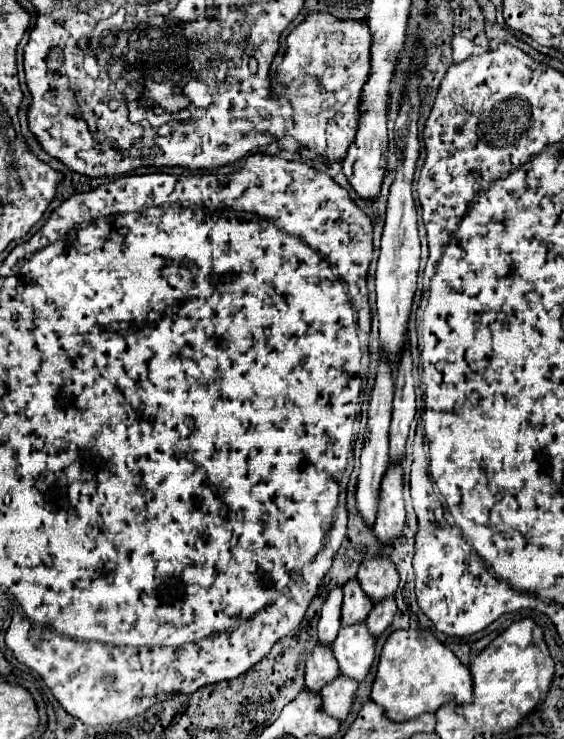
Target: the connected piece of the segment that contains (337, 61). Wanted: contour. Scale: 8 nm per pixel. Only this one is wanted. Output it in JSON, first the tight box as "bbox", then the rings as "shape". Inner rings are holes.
{"bbox":[278,12,370,162],"shape":[[[312,12],[296,30],[290,32],[286,38],[288,50],[284,54],[282,64],[278,66],[278,80],[290,90],[288,98],[292,100],[294,108],[294,140],[306,146],[312,156],[322,156],[330,162],[340,162],[354,140],[356,126],[358,126],[358,102],[362,94],[362,86],[370,76],[370,32],[366,22],[354,20],[336,20],[330,14],[316,14]]]}

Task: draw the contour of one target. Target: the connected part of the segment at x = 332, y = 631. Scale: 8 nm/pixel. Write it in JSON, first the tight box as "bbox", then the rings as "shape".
{"bbox":[318,588,342,644],"shape":[[[342,588],[330,590],[324,600],[320,622],[318,622],[318,636],[322,644],[332,644],[338,630],[340,630],[340,608],[342,608]]]}

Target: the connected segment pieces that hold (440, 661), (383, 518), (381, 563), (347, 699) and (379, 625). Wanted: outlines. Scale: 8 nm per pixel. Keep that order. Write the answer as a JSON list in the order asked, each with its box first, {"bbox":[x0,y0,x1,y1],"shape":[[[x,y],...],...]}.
[{"bbox":[370,630,474,722],"shape":[[[396,630],[380,652],[370,698],[392,722],[404,722],[424,712],[436,712],[446,702],[472,702],[474,696],[470,670],[438,638],[426,630]]]},{"bbox":[374,462,406,544],"shape":[[[390,462],[388,474],[384,474],[384,482],[380,482],[380,508],[374,522],[374,532],[384,544],[390,544],[394,538],[398,538],[404,528],[406,510],[402,500],[402,474],[402,462],[400,466],[392,466]]]},{"bbox":[358,556,398,602],"shape":[[[374,556],[360,564],[358,580],[362,590],[372,598],[372,602],[380,602],[388,596],[394,596],[398,588],[398,572],[390,558]]]},{"bbox":[322,674,358,722],"shape":[[[338,674],[338,678],[334,678],[322,690],[324,710],[328,714],[332,714],[334,718],[338,718],[340,722],[346,720],[346,716],[350,712],[350,706],[352,706],[352,696],[354,696],[356,688],[358,688],[358,682],[352,682],[352,678],[344,678],[342,674]]]},{"bbox":[366,598,396,636],"shape":[[[388,598],[388,602],[380,602],[380,606],[374,606],[366,618],[368,628],[374,636],[380,636],[392,622],[396,614],[396,602],[394,598]]]}]

